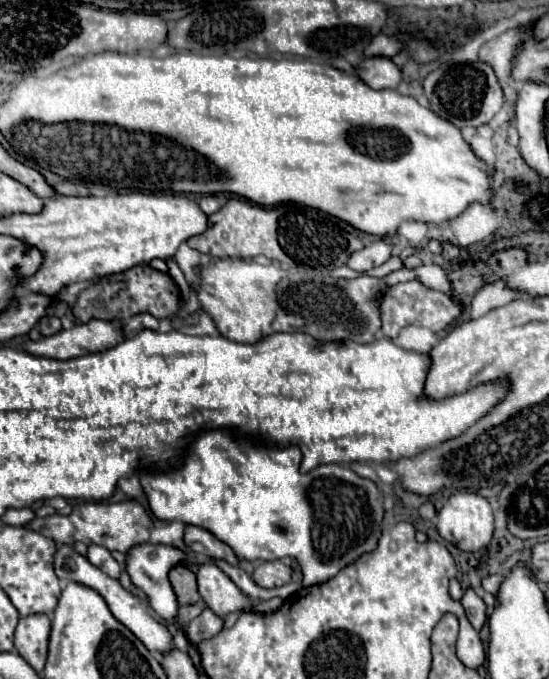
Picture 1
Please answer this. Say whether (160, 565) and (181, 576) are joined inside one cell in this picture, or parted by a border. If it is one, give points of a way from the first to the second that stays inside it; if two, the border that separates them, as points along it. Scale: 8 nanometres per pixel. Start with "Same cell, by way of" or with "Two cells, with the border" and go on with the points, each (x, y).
Two cells, with the border (179, 606), (176, 594), (169, 580), (169, 574), (171, 568), (174, 568), (177, 564), (185, 564), (186, 567), (190, 568)

